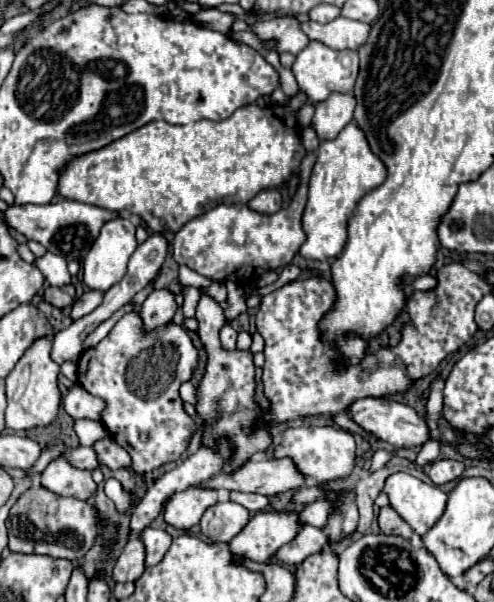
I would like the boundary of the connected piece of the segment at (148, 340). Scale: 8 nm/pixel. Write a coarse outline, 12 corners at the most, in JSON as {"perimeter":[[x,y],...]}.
{"perimeter":[[122,315],[78,383],[134,473],[198,427],[178,389],[200,353],[182,325]]}

